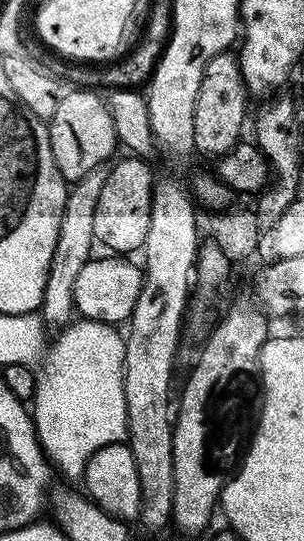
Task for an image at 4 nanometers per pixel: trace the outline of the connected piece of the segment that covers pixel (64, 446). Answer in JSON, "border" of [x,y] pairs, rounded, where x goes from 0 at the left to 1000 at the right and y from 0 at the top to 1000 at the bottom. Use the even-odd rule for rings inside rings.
{"border":[[[257,590],[257,595],[247,591],[240,597],[220,599],[194,614],[204,617],[168,634],[164,647],[151,652],[151,684],[132,689],[138,706],[128,708],[125,728],[112,734],[105,769],[125,815],[138,823],[155,847],[184,861],[188,872],[194,867],[217,882],[266,884],[270,872],[283,869],[283,850],[316,832],[345,823],[382,823],[411,817],[421,808],[408,708],[401,706],[401,673],[408,671],[414,632],[398,614],[375,614],[388,614],[378,603],[326,599],[319,593]],[[319,608],[329,621],[365,621],[362,638],[349,630],[329,632],[322,640],[309,634],[309,623],[296,616],[316,614]],[[257,704],[322,704],[322,719],[257,719]]]}

